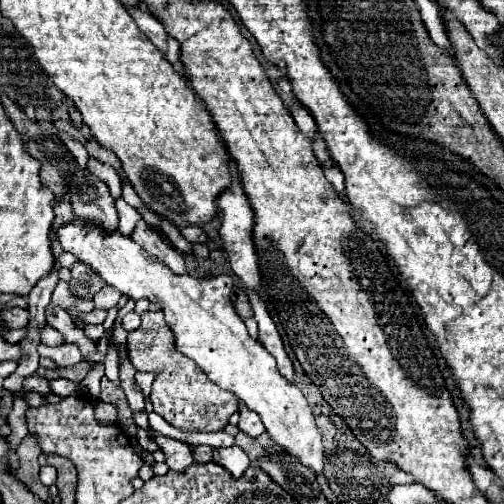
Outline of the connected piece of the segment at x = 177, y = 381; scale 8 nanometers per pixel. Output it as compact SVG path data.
M160 310L144 312L140 328L128 332L128 358L136 370L158 372L152 382L150 402L154 406L154 412L178 430L220 432L228 424L230 416L238 410L238 398L234 398L234 394L228 394L210 382L210 378L206 378L194 360L176 350L174 334Z

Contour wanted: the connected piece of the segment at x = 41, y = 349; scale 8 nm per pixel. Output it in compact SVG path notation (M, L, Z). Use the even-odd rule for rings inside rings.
M38 344L38 354L52 358L60 368L80 362L80 350L76 344L64 344L64 346L56 346L56 348Z

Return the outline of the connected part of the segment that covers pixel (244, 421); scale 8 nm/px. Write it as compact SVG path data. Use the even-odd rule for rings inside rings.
M240 408L238 428L240 428L246 436L250 436L250 438L258 438L258 436L264 432L264 426L262 426L262 420L258 418L258 414L254 414L254 412L248 410L248 408Z

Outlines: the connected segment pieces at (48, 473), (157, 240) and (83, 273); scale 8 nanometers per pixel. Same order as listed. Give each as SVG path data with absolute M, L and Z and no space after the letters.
M49 465L42 466L40 468L39 478L41 482L47 487L51 486L52 484L55 484L57 480L56 468Z
M138 222L130 234L132 240L136 240L136 244L140 244L148 254L156 256L158 260L166 262L166 266L170 266L170 270L174 270L174 274L186 274L186 266L184 266L184 258L178 250L166 246L166 242L160 238L158 232L154 232L150 226L146 226L146 222Z
M76 262L72 268L72 278L68 280L68 286L70 286L70 292L76 296L76 298L88 298L92 300L94 294L98 290L104 288L106 282L102 282L102 278L90 268L86 266L84 262Z

